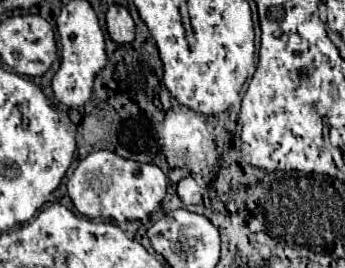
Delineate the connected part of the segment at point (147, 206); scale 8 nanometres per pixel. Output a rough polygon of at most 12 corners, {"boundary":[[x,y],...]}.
{"boundary":[[95,151],[67,191],[85,217],[142,221],[167,195],[153,163]]}

